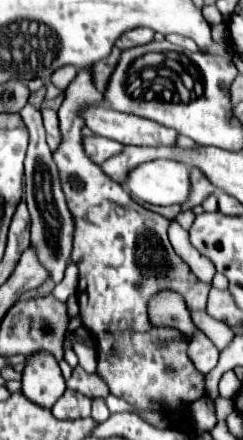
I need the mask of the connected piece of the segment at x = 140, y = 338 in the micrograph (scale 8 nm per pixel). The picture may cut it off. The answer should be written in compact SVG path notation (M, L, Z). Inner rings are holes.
M81 69L77 77L71 81L71 85L65 91L65 101L59 109L59 127L61 127L61 143L57 151L53 153L53 161L59 169L61 187L67 199L67 207L73 213L75 221L75 241L73 241L73 253L71 261L79 267L79 287L77 287L77 303L83 315L83 325L91 331L91 335L97 339L97 375L101 375L111 393L125 399L127 403L143 409L149 407L149 399L167 399L171 401L171 421L179 423L181 417L189 417L189 401L195 401L205 395L205 377L197 373L191 359L187 357L187 345L175 341L181 333L175 329L157 329L151 325L147 315L147 301L159 291L159 289L173 289L183 295L189 309L205 309L207 293L211 285L199 281L189 265L175 253L167 239L169 219L165 219L159 213L153 213L139 203L131 199L131 195L119 185L109 179L99 165L95 165L81 147L81 129L83 119L79 117L79 111L85 105L99 103L103 95L95 89L91 73L87 69ZM157 339L171 339L169 347L159 347Z

